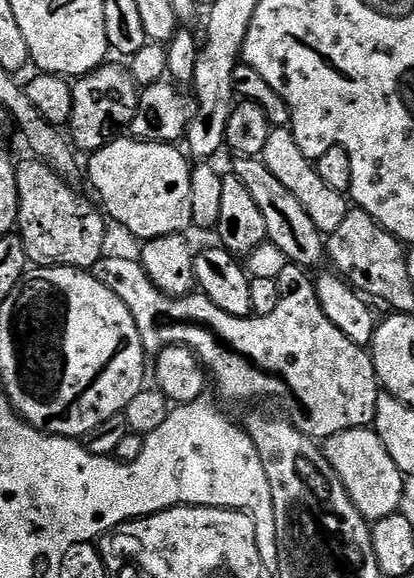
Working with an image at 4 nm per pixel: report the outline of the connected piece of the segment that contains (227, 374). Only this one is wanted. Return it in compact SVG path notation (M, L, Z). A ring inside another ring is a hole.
M102 255L92 267L92 275L99 283L103 283L103 287L107 287L115 295L119 295L119 299L123 299L123 307L127 307L127 311L131 311L131 319L135 319L135 327L139 327L139 339L143 343L146 354L156 355L162 353L168 345L185 345L191 352L197 356L202 365L205 366L206 374L217 384L217 389L229 401L249 401L252 397L274 397L287 414L287 419L299 431L303 431L314 439L324 439L331 435L339 435L339 431L351 431L352 429L370 428L375 419L375 407L379 396L379 382L377 380L377 372L373 366L373 358L362 346L351 343L351 339L347 339L347 335L343 335L343 331L339 331L339 327L335 327L335 323L331 323L331 319L327 319L327 315L323 315L323 307L319 303L319 295L317 287L312 276L308 277L306 270L300 265L286 263L279 278L281 286L281 298L275 306L275 311L271 311L271 315L263 315L262 317L236 317L235 315L227 315L227 311L223 311L219 307L215 307L215 303L211 303L211 299L207 299L200 292L194 291L188 293L186 297L169 297L163 291L159 291L159 287L155 287L155 283L151 283L151 279L147 275L147 271L141 265L140 260L129 257L109 257L110 255Z

